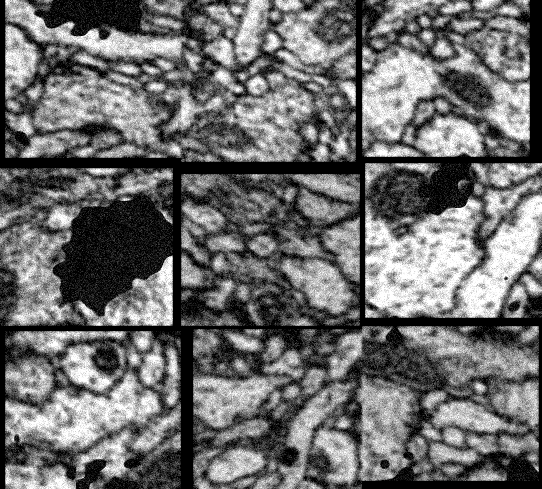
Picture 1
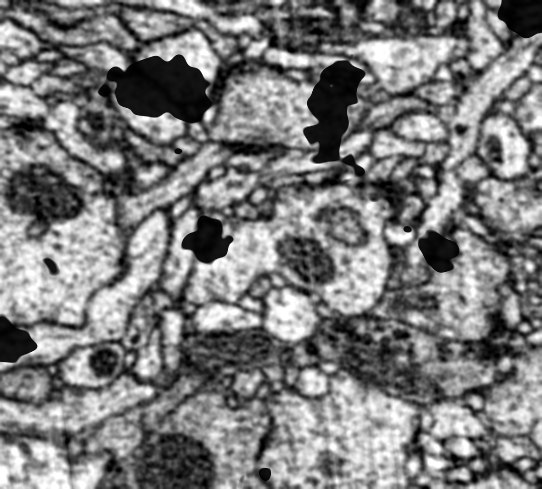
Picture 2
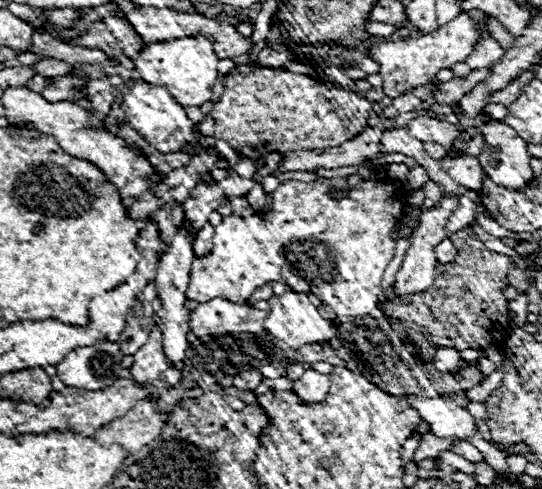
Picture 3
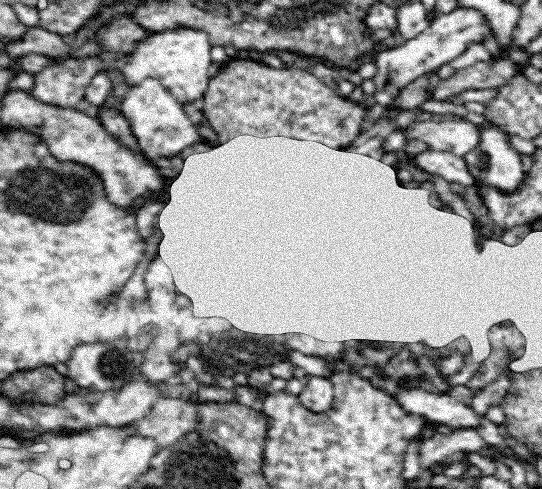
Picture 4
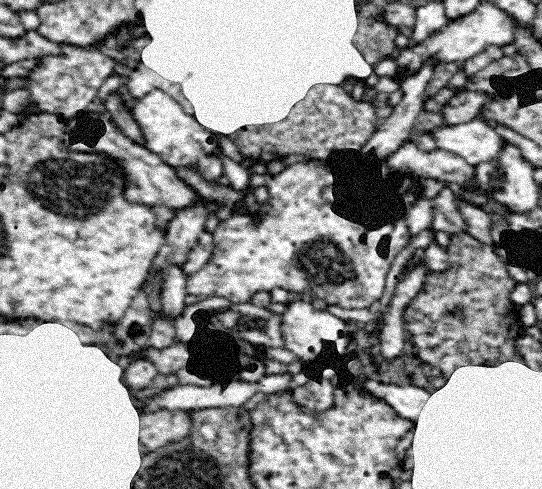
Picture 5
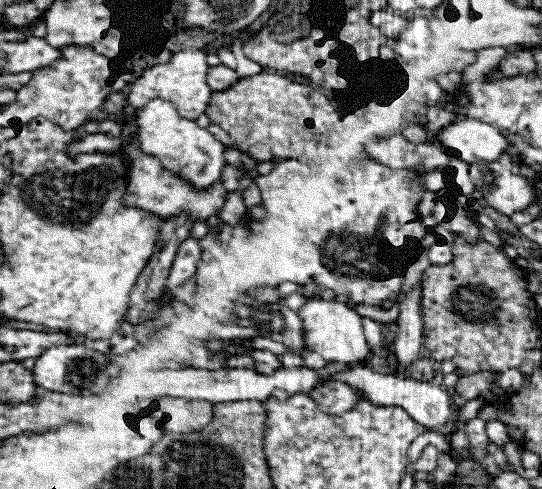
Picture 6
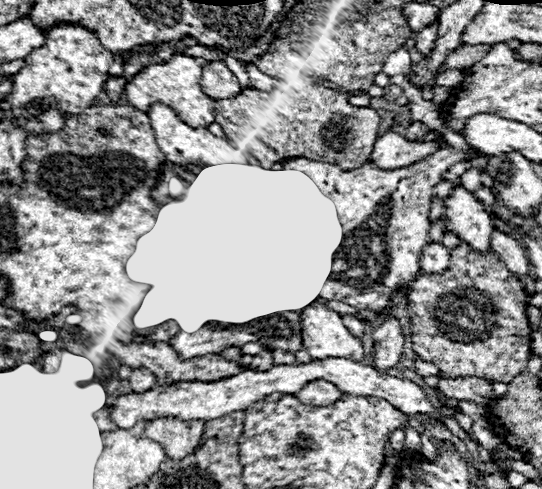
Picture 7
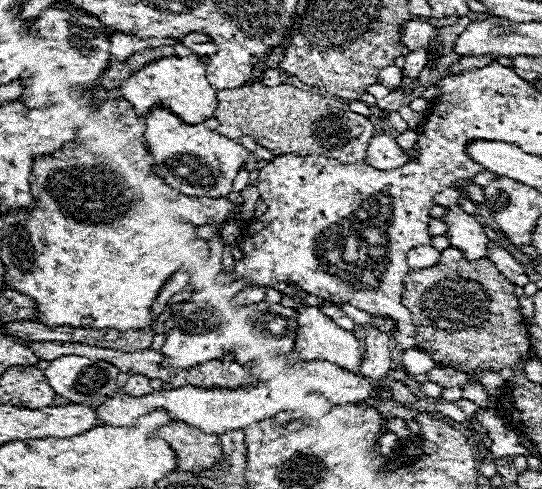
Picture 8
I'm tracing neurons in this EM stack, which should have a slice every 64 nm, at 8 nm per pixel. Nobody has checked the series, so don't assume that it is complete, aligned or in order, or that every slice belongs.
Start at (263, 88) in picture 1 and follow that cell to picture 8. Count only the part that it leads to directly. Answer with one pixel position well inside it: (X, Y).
(418, 258)

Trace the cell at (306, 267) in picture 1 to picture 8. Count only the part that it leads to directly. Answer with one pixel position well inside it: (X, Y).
(208, 166)

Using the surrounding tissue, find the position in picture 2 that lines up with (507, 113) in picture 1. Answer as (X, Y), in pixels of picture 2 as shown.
(340, 282)

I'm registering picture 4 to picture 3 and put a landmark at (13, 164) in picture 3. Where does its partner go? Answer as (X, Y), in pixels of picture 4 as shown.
(0, 170)

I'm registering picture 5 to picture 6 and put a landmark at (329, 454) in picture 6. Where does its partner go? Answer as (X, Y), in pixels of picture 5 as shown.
(310, 454)

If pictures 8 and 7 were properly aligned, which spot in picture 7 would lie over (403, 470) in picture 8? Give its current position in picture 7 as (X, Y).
(406, 468)

